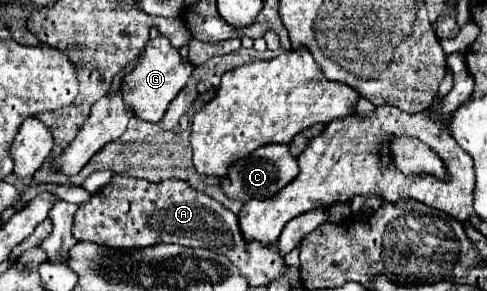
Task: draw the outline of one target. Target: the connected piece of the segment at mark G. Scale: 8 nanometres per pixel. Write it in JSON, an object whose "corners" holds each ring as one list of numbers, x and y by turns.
{"corners":[[157,35,155,39,151,39,149,49,145,49,141,57,143,59,139,59,139,65,123,77,125,103,133,107,133,113,139,119,157,123,163,117,167,105,187,85,195,67,189,61,183,61,179,49,175,49,165,35]]}

